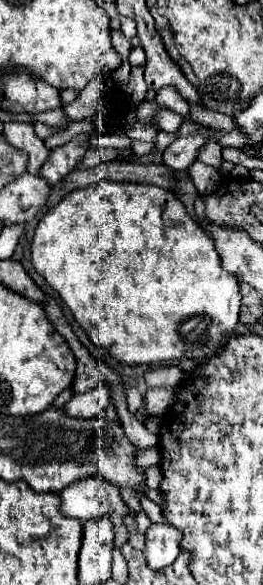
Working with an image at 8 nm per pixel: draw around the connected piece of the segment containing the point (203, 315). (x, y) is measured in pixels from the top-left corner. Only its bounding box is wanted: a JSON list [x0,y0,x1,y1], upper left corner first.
[32,181,240,363]

